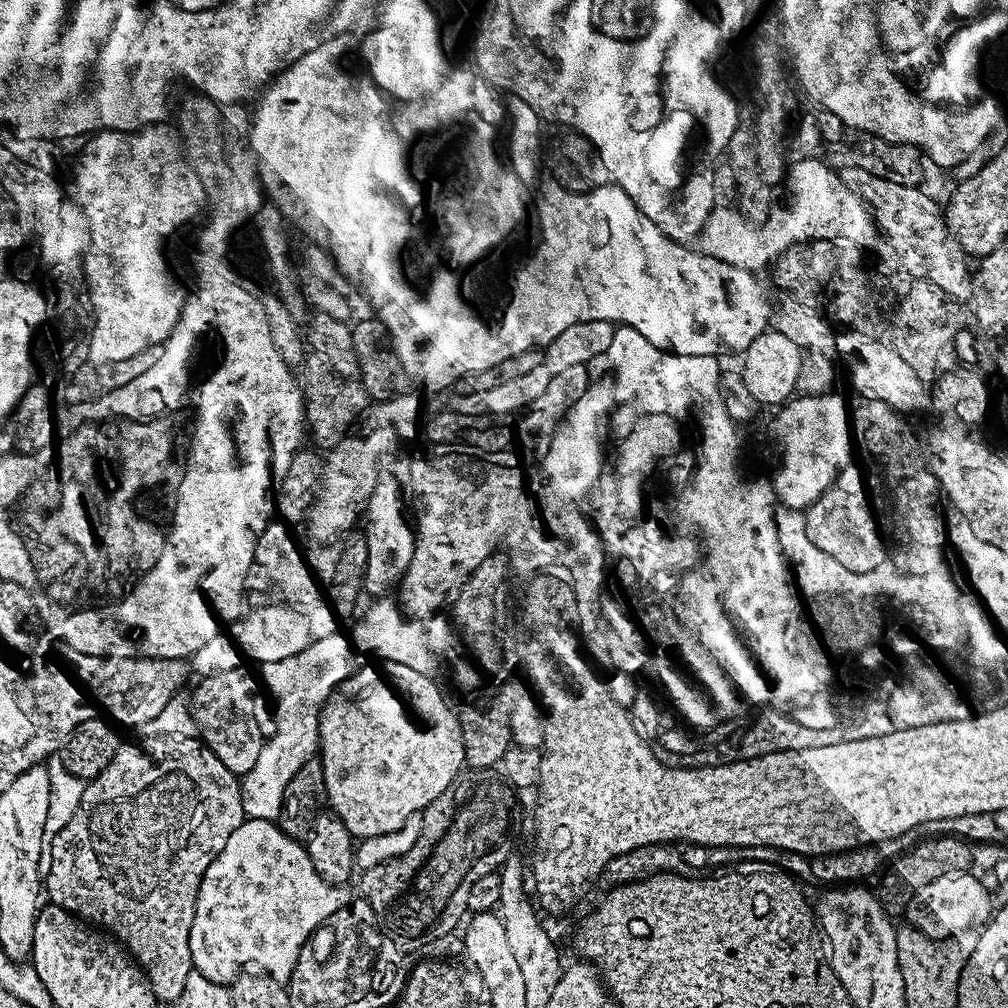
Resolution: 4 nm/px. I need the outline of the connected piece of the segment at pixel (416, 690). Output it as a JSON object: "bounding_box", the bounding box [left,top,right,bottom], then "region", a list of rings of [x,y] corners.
{"bounding_box":[318,662,458,838],"region":[[[398,662],[376,667],[380,668],[357,667],[329,694],[318,719],[322,788],[328,791],[336,819],[356,838],[398,830],[434,798],[444,796],[458,772],[458,732],[441,685],[439,688],[431,675],[418,674],[418,670]]]}

